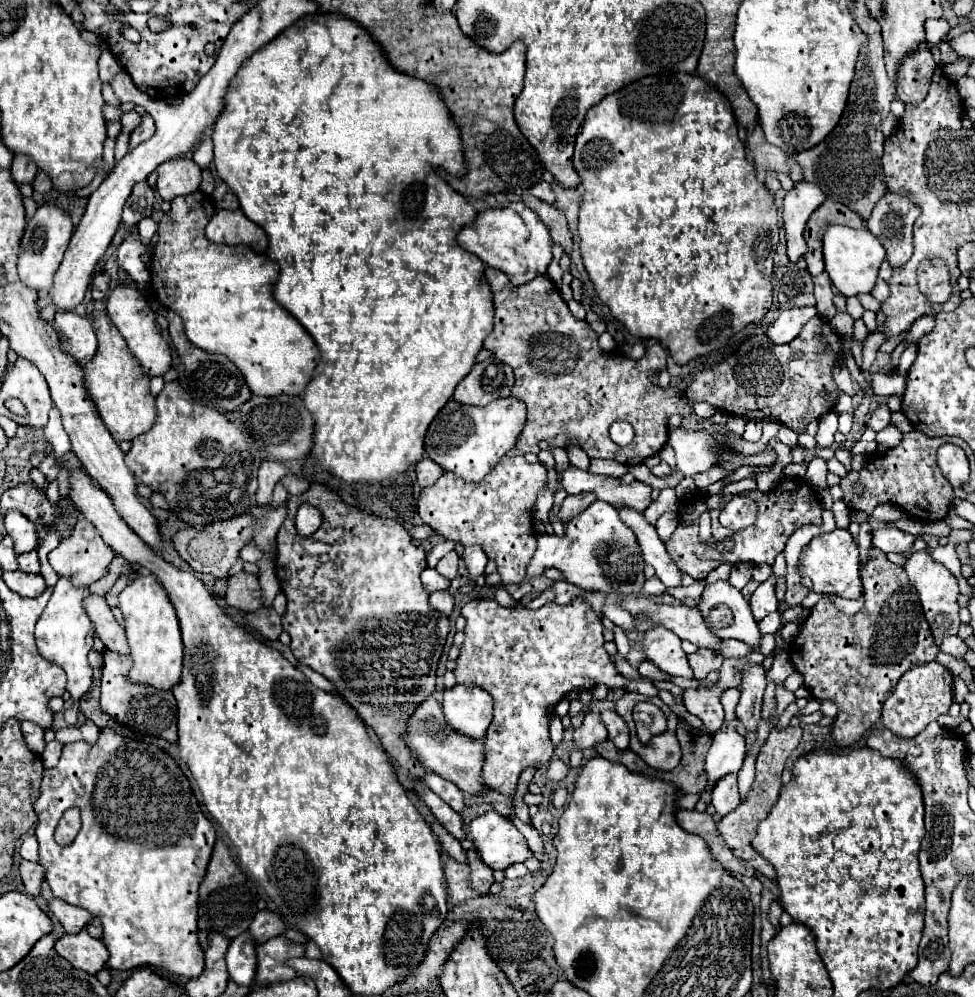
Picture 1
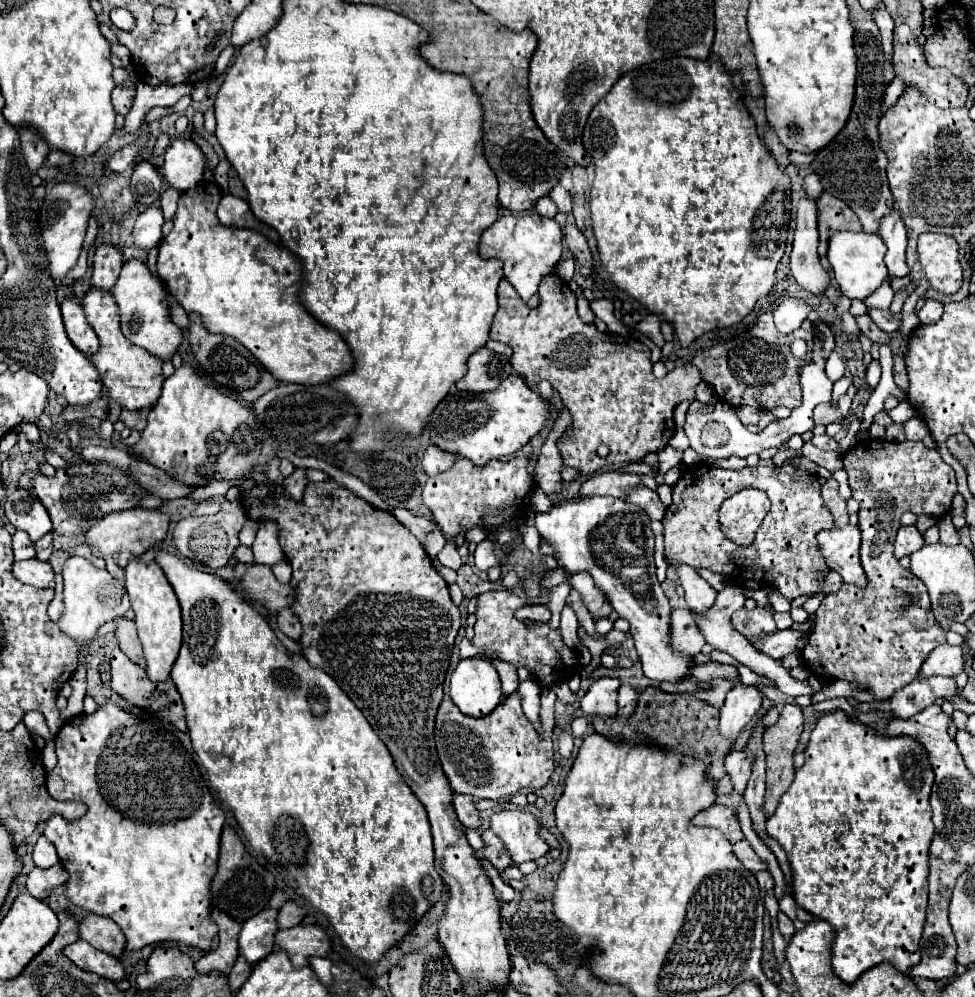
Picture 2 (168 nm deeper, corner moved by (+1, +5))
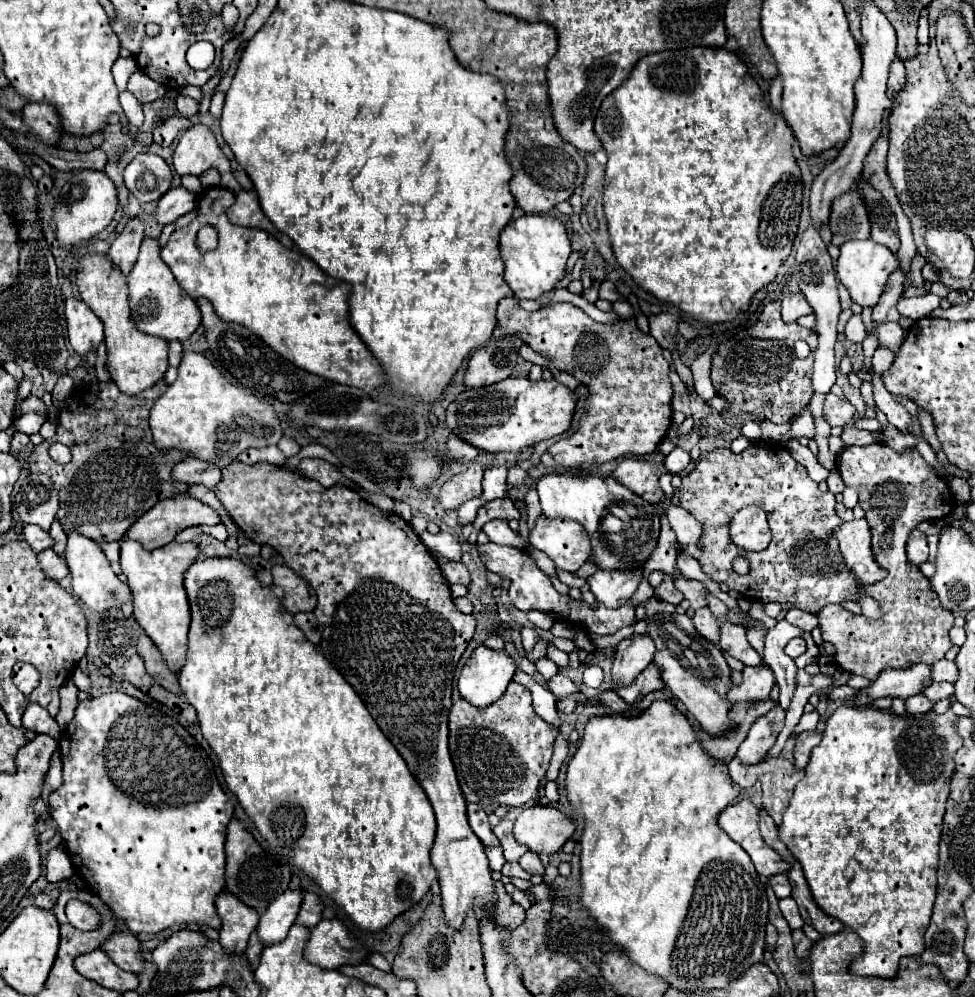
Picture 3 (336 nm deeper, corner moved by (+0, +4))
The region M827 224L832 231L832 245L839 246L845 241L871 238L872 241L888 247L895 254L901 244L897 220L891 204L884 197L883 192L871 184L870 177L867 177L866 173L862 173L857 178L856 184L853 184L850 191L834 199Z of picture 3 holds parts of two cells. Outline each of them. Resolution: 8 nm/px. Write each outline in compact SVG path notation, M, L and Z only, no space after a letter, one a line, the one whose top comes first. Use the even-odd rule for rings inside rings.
M866 173L857 178L851 190L856 191L863 199L870 220L872 241L888 247L894 254L897 253L901 244L897 220L883 192L871 184L870 177L867 177Z
M850 190L832 202L827 224L832 231L832 245L870 238L871 226L861 195Z

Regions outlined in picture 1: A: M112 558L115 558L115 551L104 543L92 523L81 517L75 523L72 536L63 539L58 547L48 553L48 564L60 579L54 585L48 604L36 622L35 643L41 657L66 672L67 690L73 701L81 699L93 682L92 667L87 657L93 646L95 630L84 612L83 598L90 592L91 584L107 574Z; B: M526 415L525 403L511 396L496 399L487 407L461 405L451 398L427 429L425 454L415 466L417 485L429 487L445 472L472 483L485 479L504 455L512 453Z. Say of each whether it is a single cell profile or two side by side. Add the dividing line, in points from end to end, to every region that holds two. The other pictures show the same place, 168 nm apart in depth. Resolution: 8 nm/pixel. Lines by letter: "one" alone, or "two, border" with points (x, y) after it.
A: two, border (60, 578), (64, 576), (73, 585), (89, 588)
B: two, border (424, 454), (435, 462), (445, 471)

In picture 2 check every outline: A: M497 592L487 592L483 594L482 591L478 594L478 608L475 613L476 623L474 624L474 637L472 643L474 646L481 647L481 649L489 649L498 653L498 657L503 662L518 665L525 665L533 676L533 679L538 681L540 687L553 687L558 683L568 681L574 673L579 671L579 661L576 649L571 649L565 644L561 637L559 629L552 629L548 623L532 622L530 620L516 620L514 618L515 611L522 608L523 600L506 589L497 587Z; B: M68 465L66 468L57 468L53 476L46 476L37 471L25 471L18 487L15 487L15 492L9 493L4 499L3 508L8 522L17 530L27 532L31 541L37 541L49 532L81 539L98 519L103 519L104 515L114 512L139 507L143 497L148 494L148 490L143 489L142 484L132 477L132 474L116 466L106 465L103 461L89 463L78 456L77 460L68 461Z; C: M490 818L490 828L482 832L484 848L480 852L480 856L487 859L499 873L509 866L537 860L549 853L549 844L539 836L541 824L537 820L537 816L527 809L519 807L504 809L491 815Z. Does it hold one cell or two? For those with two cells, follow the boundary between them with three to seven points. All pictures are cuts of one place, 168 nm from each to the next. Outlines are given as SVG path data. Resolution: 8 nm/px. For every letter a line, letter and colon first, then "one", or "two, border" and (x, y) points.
A: one
B: two, border (18, 487), (28, 489), (42, 504), (51, 520), (52, 531)
C: two, border (490, 828), (510, 854), (512, 864)

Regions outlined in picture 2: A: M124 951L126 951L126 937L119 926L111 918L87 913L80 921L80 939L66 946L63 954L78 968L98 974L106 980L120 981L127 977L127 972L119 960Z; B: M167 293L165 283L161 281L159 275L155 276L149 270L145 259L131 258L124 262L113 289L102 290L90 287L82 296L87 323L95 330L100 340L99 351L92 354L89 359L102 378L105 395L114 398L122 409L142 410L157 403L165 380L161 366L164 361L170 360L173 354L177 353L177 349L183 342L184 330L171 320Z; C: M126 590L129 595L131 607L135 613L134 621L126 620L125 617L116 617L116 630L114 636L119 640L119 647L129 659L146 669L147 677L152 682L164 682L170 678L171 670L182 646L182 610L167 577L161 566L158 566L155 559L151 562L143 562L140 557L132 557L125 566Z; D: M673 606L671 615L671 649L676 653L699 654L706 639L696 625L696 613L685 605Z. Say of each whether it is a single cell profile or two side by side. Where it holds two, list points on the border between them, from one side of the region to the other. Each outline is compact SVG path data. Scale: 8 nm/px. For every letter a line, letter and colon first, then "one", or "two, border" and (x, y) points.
A: two, border (80, 939), (88, 941), (94, 947), (112, 954), (118, 959)
B: two, border (110, 290), (118, 307), (119, 324), (122, 333), (130, 341), (153, 353), (163, 361)
C: two, border (134, 621), (137, 635), (142, 645), (146, 668)
D: one

